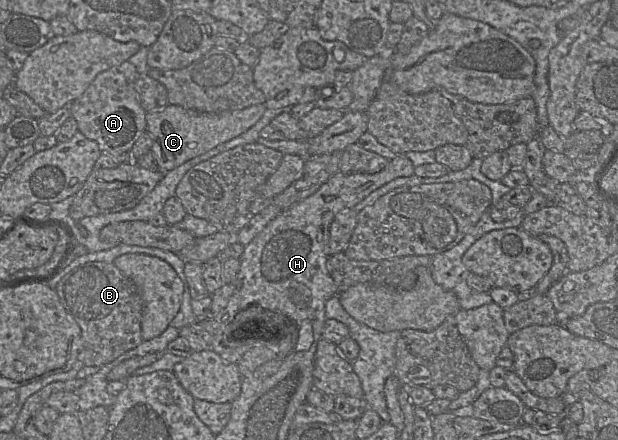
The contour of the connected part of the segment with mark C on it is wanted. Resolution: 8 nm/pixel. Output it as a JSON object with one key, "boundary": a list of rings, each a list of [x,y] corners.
{"boundary":[[[167,104],[160,110],[146,114],[146,131],[152,136],[151,152],[159,169],[168,172],[184,162],[202,155],[249,130],[263,116],[265,104],[255,104],[240,110],[203,113],[179,105]]]}

